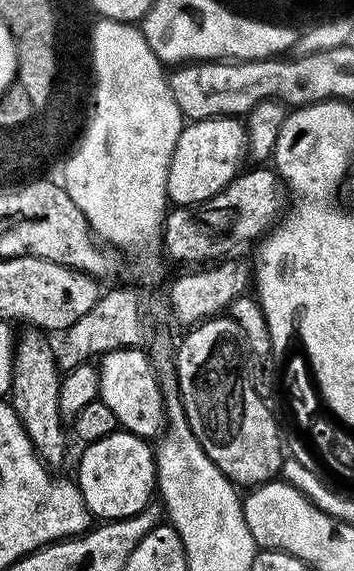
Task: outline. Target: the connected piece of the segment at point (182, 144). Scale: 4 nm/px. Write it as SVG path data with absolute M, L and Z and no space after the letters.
M214 116L208 120L190 121L177 138L167 179L167 195L175 206L200 204L222 190L244 167L247 153L247 130L242 119Z

